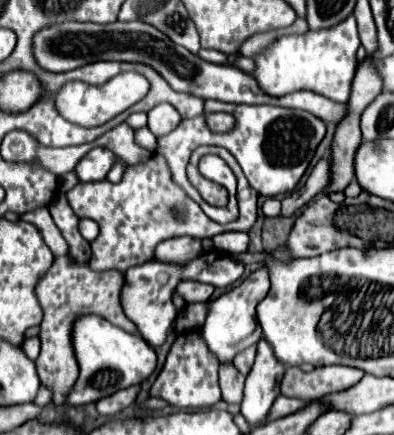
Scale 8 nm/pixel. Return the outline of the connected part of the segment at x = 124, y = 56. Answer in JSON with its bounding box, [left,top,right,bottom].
[33,20,345,122]

